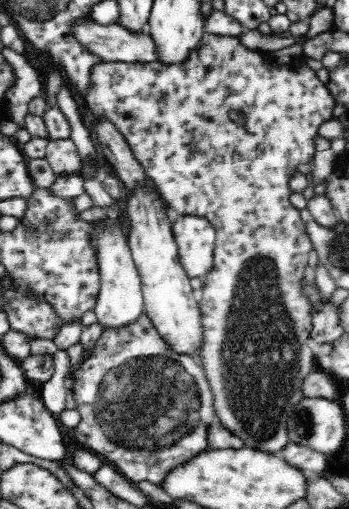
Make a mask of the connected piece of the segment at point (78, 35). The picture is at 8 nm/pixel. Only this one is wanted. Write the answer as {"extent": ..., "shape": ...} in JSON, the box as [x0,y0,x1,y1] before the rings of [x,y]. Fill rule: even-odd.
{"extent":[71,19,158,63],"shape":[[[78,19],[71,26],[71,35],[94,57],[106,62],[151,63],[158,61],[155,44],[146,32],[130,32],[119,23],[101,25],[90,19]]]}

